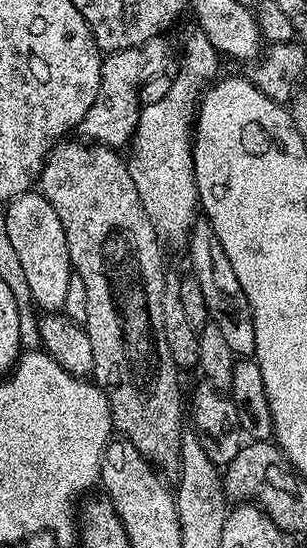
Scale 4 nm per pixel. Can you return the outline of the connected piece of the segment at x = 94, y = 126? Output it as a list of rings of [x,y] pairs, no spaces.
[[[163,35],[145,41],[140,47],[110,52],[103,60],[97,97],[79,123],[78,134],[81,133],[80,136],[86,140],[112,149],[122,148],[123,144],[126,146],[132,140],[139,119],[139,87],[155,76],[166,74],[169,69],[167,66],[171,67],[172,63],[171,43]]]

